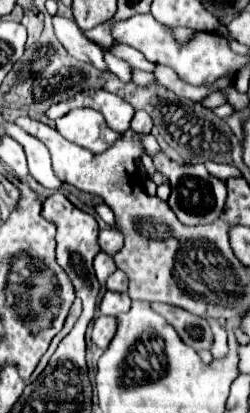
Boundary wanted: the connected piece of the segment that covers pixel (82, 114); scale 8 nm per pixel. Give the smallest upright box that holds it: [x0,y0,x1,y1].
[56,108,118,152]

